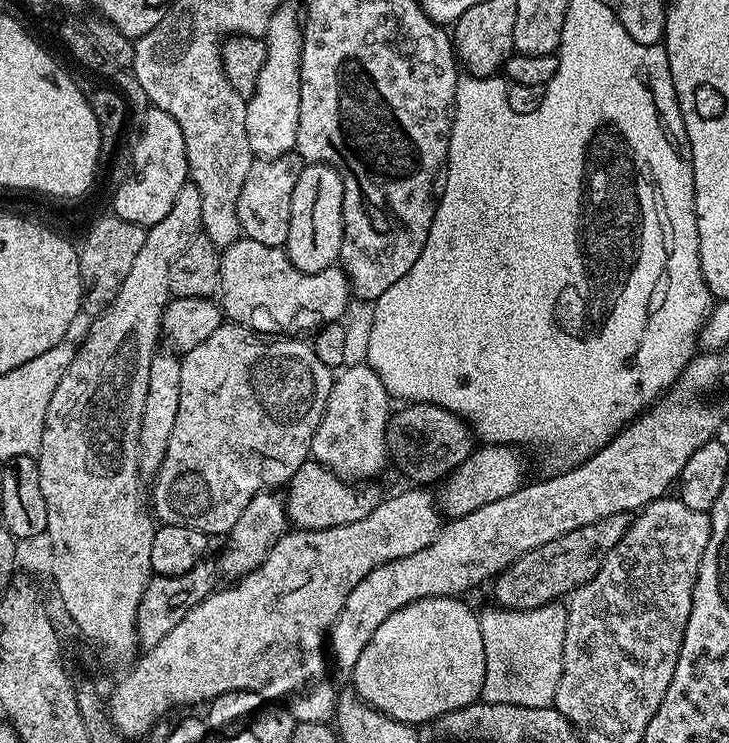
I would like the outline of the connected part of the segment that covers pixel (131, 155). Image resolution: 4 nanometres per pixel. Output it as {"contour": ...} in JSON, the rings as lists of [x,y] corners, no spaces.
{"contour":[[[145,107],[144,117],[140,120],[140,133],[128,152],[129,172],[120,180],[116,193],[112,196],[111,211],[126,222],[140,224],[145,230],[152,228],[174,206],[178,190],[189,183],[188,159],[186,158],[186,138],[182,138],[182,126],[166,114],[166,110]]]}

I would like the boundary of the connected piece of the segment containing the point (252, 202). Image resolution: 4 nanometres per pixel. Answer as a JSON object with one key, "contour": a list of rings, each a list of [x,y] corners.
{"contour":[[[295,151],[273,160],[253,159],[250,174],[242,182],[242,194],[238,194],[238,220],[247,239],[262,242],[262,246],[284,247],[290,234],[290,198],[294,198],[294,182],[298,182],[301,167],[302,161]]]}

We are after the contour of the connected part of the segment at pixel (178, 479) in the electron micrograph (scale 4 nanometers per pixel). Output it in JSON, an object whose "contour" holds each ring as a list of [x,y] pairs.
{"contour":[[[231,322],[221,323],[218,330],[214,330],[214,334],[210,334],[210,338],[206,338],[206,342],[198,342],[198,346],[194,346],[194,350],[183,353],[180,361],[182,366],[182,394],[178,398],[178,414],[174,418],[174,430],[170,430],[170,442],[166,446],[166,458],[162,458],[162,466],[157,470],[152,492],[150,488],[150,504],[154,509],[154,516],[160,524],[173,524],[174,526],[190,526],[190,530],[198,530],[204,533],[209,538],[215,538],[215,536],[223,537],[225,534],[232,531],[234,522],[238,522],[238,518],[242,514],[242,510],[246,510],[246,502],[250,502],[250,498],[254,498],[262,491],[276,490],[280,487],[287,485],[288,481],[292,479],[292,476],[298,470],[298,466],[302,466],[304,461],[309,459],[312,450],[312,439],[314,438],[314,430],[318,430],[318,422],[322,422],[322,414],[326,410],[328,405],[328,399],[330,398],[330,390],[332,389],[332,381],[334,379],[333,369],[322,366],[322,362],[318,362],[318,354],[314,354],[311,343],[305,342],[300,338],[265,338],[263,335],[257,334],[250,328],[244,327],[242,324],[233,324]]]}

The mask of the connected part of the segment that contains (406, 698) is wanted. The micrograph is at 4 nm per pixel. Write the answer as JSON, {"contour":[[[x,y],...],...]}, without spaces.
{"contour":[[[427,596],[394,610],[394,614],[374,630],[374,638],[366,642],[366,650],[362,650],[350,673],[351,687],[369,707],[377,708],[398,722],[421,726],[427,720],[439,721],[450,710],[465,708],[483,697],[486,650],[482,646],[480,618],[477,609],[462,601],[454,596]]]}

